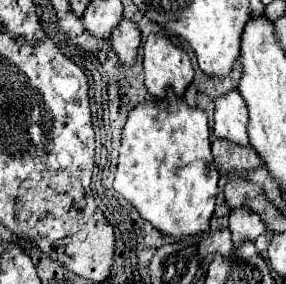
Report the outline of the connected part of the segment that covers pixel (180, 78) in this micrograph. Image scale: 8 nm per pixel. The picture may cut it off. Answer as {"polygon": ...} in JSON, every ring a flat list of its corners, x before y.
{"polygon":[[149,34,143,44,145,86,153,98,165,98,167,84,177,96,183,96,185,88,193,82,193,68,189,54,175,46,163,34]]}

